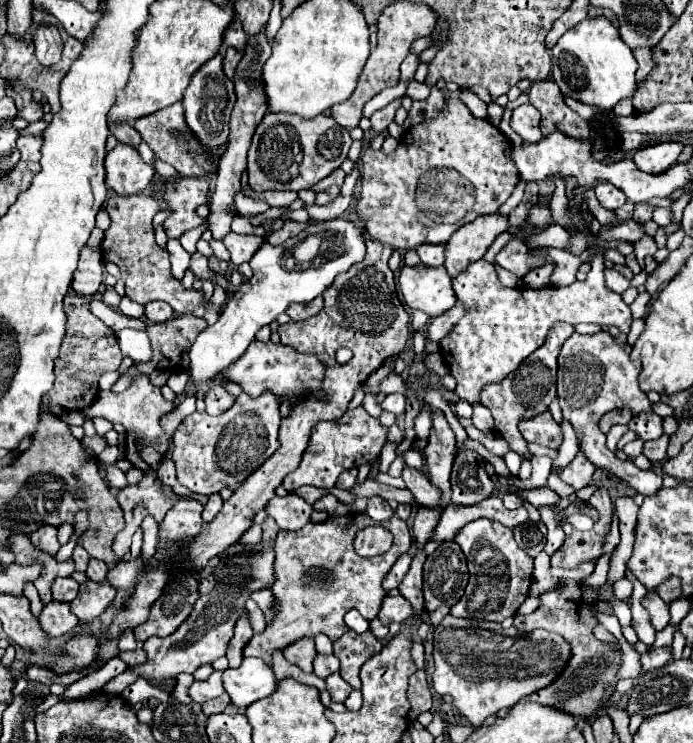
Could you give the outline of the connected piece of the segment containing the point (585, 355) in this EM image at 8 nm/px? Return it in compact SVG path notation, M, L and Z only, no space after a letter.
M574 332L564 342L558 356L558 400L562 406L562 414L574 426L580 438L580 448L584 450L588 460L594 466L626 480L638 494L652 496L662 488L662 476L654 474L652 470L640 470L636 464L626 464L624 460L616 458L614 452L608 450L606 436L598 428L600 416L616 408L628 408L634 416L652 412L654 404L638 388L640 368L640 362L630 362L630 346L618 344L608 332L596 332L590 336Z

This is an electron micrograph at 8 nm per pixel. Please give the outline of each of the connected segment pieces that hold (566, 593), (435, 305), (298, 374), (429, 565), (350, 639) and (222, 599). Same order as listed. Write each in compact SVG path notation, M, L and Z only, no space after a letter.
M564 580L558 590L540 596L541 604L532 614L514 618L514 628L518 628L520 632L532 632L536 628L544 628L560 634L572 646L572 658L566 662L564 672L560 672L556 680L546 688L530 694L528 698L532 702L538 702L542 706L552 706L560 712L572 714L574 718L592 718L596 710L604 710L608 704L612 704L610 700L602 704L602 700L606 688L608 686L614 688L618 682L622 650L606 642L600 642L594 636L594 626L600 624L596 618L596 602L610 604L612 598L616 596L614 596L614 586L610 582L606 582L600 588L592 588L586 582Z
M402 266L400 270L400 290L404 302L412 310L422 310L430 318L436 318L456 304L452 290L452 280L444 266Z
M254 340L248 350L222 372L232 382L238 382L242 390L250 396L258 396L264 390L272 390L276 396L290 396L290 406L294 406L304 392L322 394L320 392L320 380L324 378L324 366L308 354L300 354L290 346L284 344L272 344L272 342L258 342Z
M448 542L426 556L424 562L424 602L430 612L440 606L454 606L468 584L466 558L456 542Z
M348 630L340 640L334 642L334 656L338 656L340 660L340 674L346 678L346 682L352 688L360 690L362 686L358 676L360 666L380 650L382 650L382 642L378 642L370 630L366 630L364 634L356 634Z
M266 548L266 550L246 550L238 556L232 558L224 558L226 562L220 562L214 570L216 574L216 588L206 594L200 596L198 602L194 604L192 614L188 616L188 620L170 636L166 638L158 638L152 636L144 642L144 652L148 654L144 664L132 666L128 670L124 670L122 674L118 674L116 678L112 678L102 690L106 690L106 694L122 694L122 690L126 686L130 686L132 682L136 682L138 678L148 680L152 686L170 692L172 688L166 686L168 680L176 680L178 674L188 672L194 674L196 668L200 668L202 664L214 662L216 658L224 656L226 652L226 644L232 638L232 630L236 620L242 616L242 612L246 610L244 602L248 600L248 594L252 590L260 590L260 588L268 588L274 578L272 578L272 564L274 564L274 550Z

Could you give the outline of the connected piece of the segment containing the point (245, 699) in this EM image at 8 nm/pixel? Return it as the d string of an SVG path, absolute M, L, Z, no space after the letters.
M244 658L238 668L224 670L222 680L236 708L246 708L276 690L274 672L260 658Z

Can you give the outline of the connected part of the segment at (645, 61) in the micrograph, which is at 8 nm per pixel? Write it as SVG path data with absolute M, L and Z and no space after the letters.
M638 46L636 50L632 50L634 52L634 56L636 56L636 60L638 60L638 70L636 70L636 74L640 74L638 78L644 78L644 74L648 74L650 70L652 70L652 52L650 52L650 48L648 46Z

